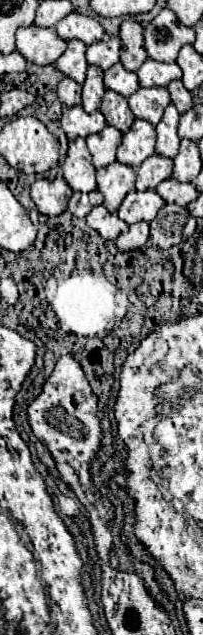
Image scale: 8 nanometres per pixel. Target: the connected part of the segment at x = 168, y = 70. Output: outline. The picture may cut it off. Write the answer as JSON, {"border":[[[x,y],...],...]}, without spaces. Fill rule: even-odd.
{"border":[[[149,58],[137,70],[137,76],[141,86],[167,86],[171,80],[181,78],[181,68],[177,62],[157,62]]]}

